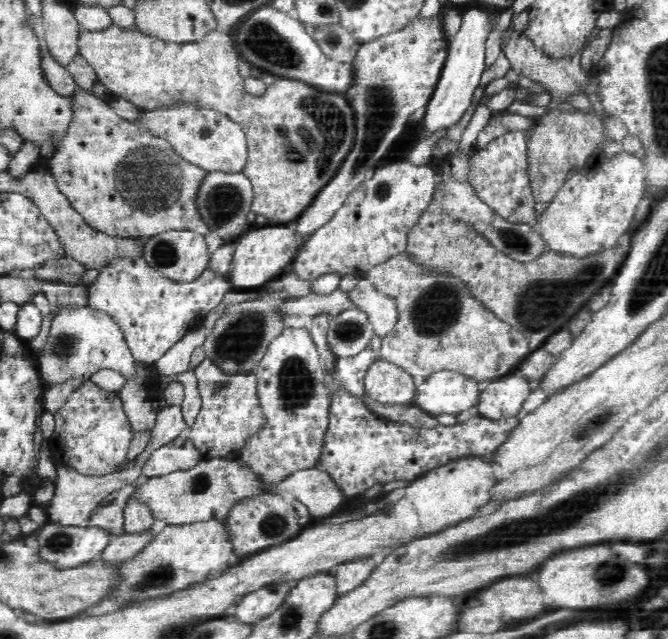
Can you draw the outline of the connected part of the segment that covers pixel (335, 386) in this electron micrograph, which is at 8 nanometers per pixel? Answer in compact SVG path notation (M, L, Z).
M369 347L354 358L336 360L334 366L326 371L323 380L329 402L334 402L340 394L362 400L365 393L365 374L377 358L380 355Z

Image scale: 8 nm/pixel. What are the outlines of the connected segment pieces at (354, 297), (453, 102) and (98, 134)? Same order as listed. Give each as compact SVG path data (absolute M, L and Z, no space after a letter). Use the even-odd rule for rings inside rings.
M360 278L356 289L348 294L348 299L355 310L363 312L370 321L373 331L382 341L394 330L398 320L398 311L394 301L380 294L369 283L369 278Z
M484 7L471 8L465 12L458 36L449 43L445 70L422 120L425 130L429 134L441 128L454 126L456 122L460 122L464 118L466 111L471 108L474 92L482 84L482 74L489 68L486 66L486 48L488 48L488 38L494 30L495 21L496 18L492 17Z
M76 84L70 97L71 119L49 163L60 190L87 223L111 235L131 237L152 237L176 230L190 230L203 237L209 233L195 209L195 192L206 170L186 162L166 140L152 136L144 125L124 122L108 102L94 96L90 89Z

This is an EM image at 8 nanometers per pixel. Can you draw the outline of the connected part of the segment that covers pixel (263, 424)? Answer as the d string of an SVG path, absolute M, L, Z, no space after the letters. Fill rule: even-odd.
M206 358L194 373L198 377L198 390L202 395L203 408L198 420L182 432L181 436L191 442L204 455L205 460L238 460L242 450L252 444L252 438L258 438L268 428L268 417L260 401L256 373L228 373L210 358Z

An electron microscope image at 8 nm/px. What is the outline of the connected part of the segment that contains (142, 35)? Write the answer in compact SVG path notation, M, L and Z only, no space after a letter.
M138 23L134 26L112 25L106 30L84 32L80 40L80 54L94 67L97 80L108 86L113 95L130 99L145 112L172 110L187 104L198 110L223 114L241 126L248 141L248 165L243 172L252 181L256 193L252 211L258 216L266 216L271 225L277 222L292 223L292 220L298 220L305 214L316 202L318 194L322 194L322 190L334 180L354 149L356 118L352 104L346 97L326 94L308 86L306 82L286 78L276 78L260 98L248 94L239 76L240 57L233 46L231 34L216 30L198 42L181 43L150 35L150 31L140 29Z

